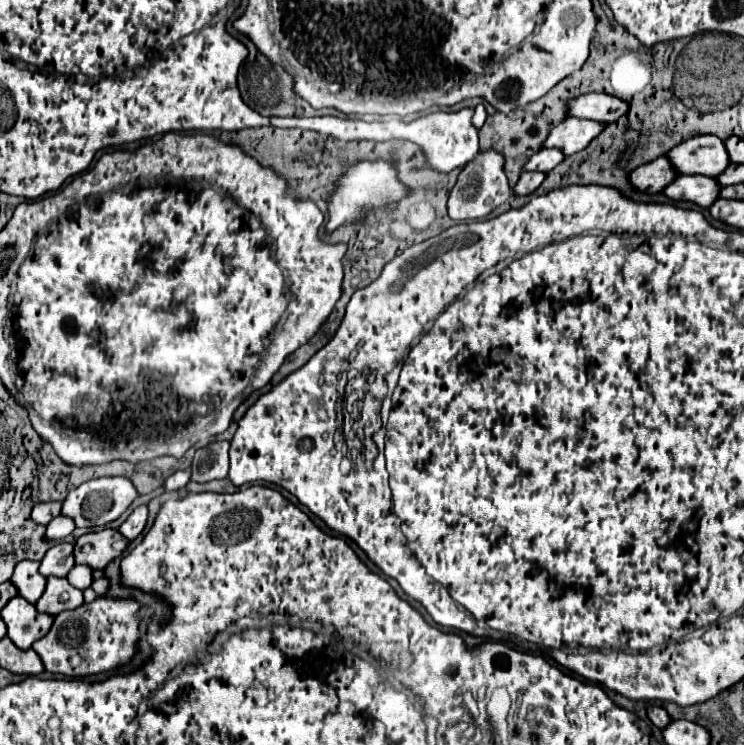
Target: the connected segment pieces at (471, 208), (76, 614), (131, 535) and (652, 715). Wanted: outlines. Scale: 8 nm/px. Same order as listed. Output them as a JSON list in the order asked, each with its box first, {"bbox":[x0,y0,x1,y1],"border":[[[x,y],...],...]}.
[{"bbox":[448,150,512,220],"border":[[[494,150],[482,152],[460,172],[458,182],[448,198],[448,216],[452,220],[466,220],[466,218],[478,220],[488,216],[500,204],[504,204],[510,196],[512,196],[512,188],[508,186],[508,180],[504,174],[504,156],[500,156]]]},{"bbox":[32,598,138,676],"border":[[[96,598],[92,604],[82,604],[72,612],[60,612],[46,636],[36,640],[32,648],[42,658],[42,664],[52,674],[90,676],[126,664],[138,642],[138,604],[134,600]]]},{"bbox":[118,506,148,540],"border":[[[138,506],[138,508],[126,518],[126,522],[118,528],[120,534],[124,534],[128,540],[134,540],[134,538],[140,536],[140,532],[144,530],[146,518],[148,518],[148,508],[146,508],[146,506]]]},{"bbox":[648,706,670,728],"border":[[[650,706],[650,708],[648,708],[648,718],[652,720],[652,724],[654,724],[656,728],[666,728],[666,726],[670,724],[668,712],[666,712],[664,708],[660,708],[660,706]]]}]

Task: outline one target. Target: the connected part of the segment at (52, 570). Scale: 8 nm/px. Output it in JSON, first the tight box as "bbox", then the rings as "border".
{"bbox":[40,542,74,576],"border":[[[66,542],[52,546],[40,562],[40,574],[42,576],[66,576],[74,566],[72,550],[74,546]]]}

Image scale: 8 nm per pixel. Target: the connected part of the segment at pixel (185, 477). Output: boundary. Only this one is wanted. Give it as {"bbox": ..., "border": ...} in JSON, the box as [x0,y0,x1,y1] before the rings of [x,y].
{"bbox":[164,470,190,492],"border":[[[176,470],[174,474],[170,474],[164,482],[164,488],[170,492],[170,490],[180,490],[184,488],[186,484],[190,482],[190,470]]]}

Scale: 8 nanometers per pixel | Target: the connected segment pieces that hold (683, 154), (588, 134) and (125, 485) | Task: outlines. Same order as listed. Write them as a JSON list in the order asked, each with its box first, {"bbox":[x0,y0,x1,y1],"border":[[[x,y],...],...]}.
[{"bbox":[666,136,728,178],"border":[[[696,136],[674,146],[666,158],[678,174],[704,174],[716,178],[728,168],[728,152],[724,142],[716,136]]]},{"bbox":[542,118,604,156],"border":[[[566,118],[550,130],[548,138],[542,142],[542,148],[558,148],[562,150],[564,156],[576,154],[584,150],[590,144],[590,140],[598,136],[602,128],[604,124],[596,124],[594,120]]]},{"bbox":[60,478,138,528],"border":[[[96,478],[96,480],[84,482],[76,490],[72,490],[66,496],[66,500],[62,502],[60,514],[72,518],[76,528],[106,526],[108,522],[114,522],[116,518],[120,518],[136,496],[138,496],[138,492],[128,478]]]}]

